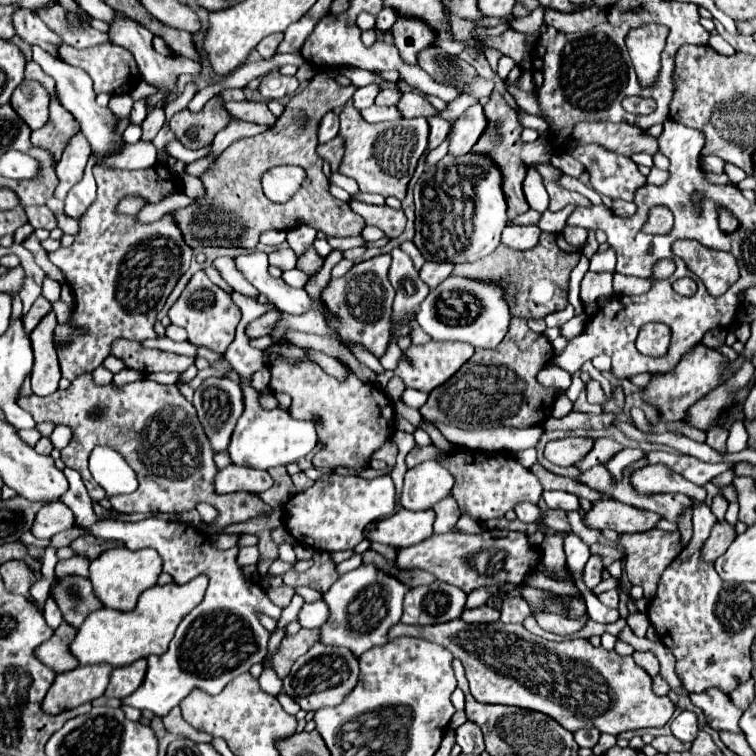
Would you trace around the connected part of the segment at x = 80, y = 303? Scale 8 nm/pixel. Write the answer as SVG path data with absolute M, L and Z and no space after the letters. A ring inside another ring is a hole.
M158 163L148 169L133 171L96 167L94 177L98 183L98 197L80 217L80 231L76 235L76 241L66 249L58 249L50 253L50 261L64 273L66 283L74 291L74 297L76 297L76 307L72 315L74 323L80 325L82 329L88 327L90 331L86 337L80 337L68 325L56 327L56 339L60 341L70 339L70 345L66 349L58 349L62 377L70 381L74 381L84 373L94 371L110 355L110 343L118 337L132 339L132 341L156 339L156 333L152 329L156 321L156 313L164 307L166 297L170 295L176 281L182 277L182 273L188 271L190 259L192 259L192 249L184 243L182 231L172 213L166 213L160 221L154 221L154 223L140 223L136 215L122 215L116 211L118 203L128 195L140 197L146 203L160 203L166 195L180 193L182 181L176 175L172 175L172 171L166 165Z

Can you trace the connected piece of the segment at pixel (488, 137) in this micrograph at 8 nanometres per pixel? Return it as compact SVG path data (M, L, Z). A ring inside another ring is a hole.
M492 91L490 101L484 105L484 115L486 115L486 129L480 135L480 139L476 141L476 145L472 147L470 153L490 157L490 161L502 171L502 177L504 177L502 191L504 191L506 205L508 205L508 219L514 219L516 215L530 209L530 205L528 205L528 201L524 197L524 191L522 191L522 181L526 177L528 167L536 165L536 163L548 163L550 157L554 155L554 149L552 149L552 145L548 143L546 137L540 137L534 143L524 143L520 139L522 127L518 123L516 109L498 91Z

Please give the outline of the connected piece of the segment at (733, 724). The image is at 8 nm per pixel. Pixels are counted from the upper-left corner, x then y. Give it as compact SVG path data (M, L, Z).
M708 689L704 693L694 693L690 695L692 703L700 707L706 715L708 725L714 731L732 731L732 733L742 733L738 721L740 721L740 711L732 705L730 697L722 693L720 689Z

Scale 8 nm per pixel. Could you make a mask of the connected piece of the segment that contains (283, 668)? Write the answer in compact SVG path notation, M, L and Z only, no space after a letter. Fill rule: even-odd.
M300 629L296 635L292 637L284 637L282 643L280 643L280 649L278 653L274 655L274 669L278 673L280 679L284 679L290 669L292 669L292 663L306 653L306 649L312 647L312 643L318 641L318 629Z

